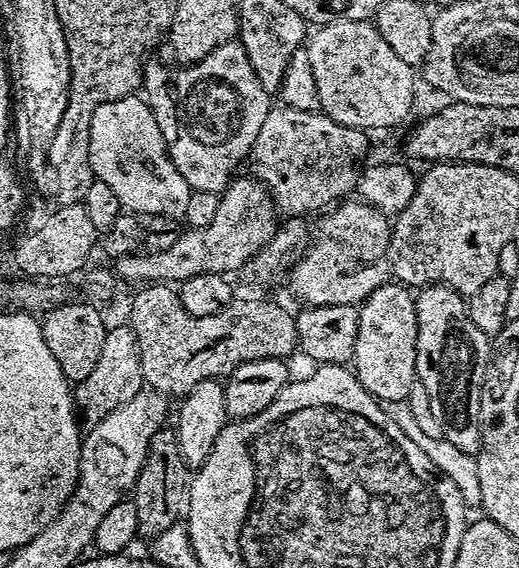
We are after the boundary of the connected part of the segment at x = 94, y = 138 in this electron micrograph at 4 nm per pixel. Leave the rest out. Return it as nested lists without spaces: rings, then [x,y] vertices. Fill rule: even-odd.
[[[127,94],[124,98],[94,108],[94,116],[90,120],[88,165],[92,167],[93,175],[114,191],[114,196],[118,196],[125,211],[137,216],[161,214],[183,219],[193,190],[186,184],[186,180],[182,180],[182,172],[174,168],[164,143],[162,128],[158,128],[158,120],[154,120],[154,112],[143,97]]]

